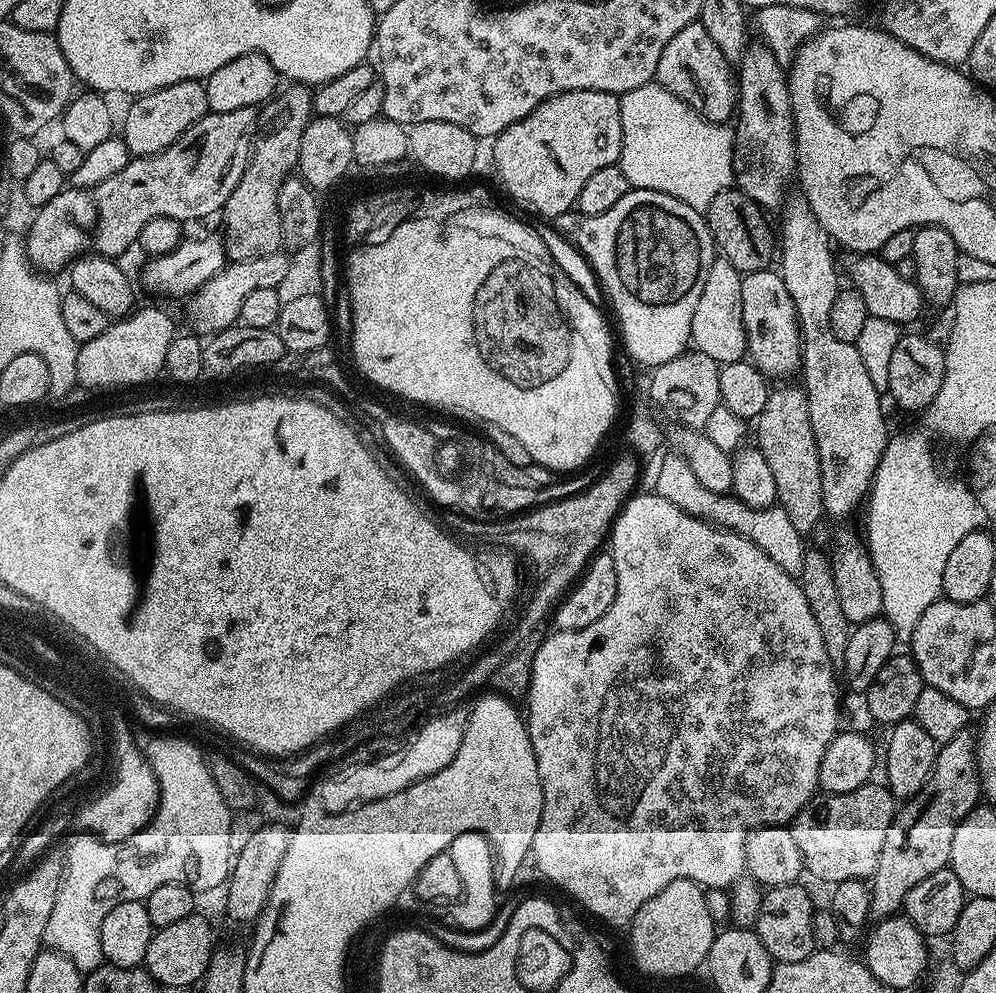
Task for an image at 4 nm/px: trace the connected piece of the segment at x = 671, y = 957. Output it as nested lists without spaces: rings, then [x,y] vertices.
[[[675,880],[634,914],[626,932],[632,960],[642,971],[652,976],[684,976],[707,961],[718,925],[711,920],[704,894],[705,889],[693,880]]]

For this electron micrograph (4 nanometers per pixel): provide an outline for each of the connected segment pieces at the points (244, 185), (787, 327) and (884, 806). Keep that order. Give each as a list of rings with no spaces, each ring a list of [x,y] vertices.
[[[295,82],[287,85],[288,89],[277,91],[276,95],[263,105],[262,123],[253,145],[252,156],[246,170],[234,186],[234,194],[224,203],[224,232],[222,239],[227,259],[232,262],[253,260],[269,256],[282,248],[282,226],[278,214],[278,194],[282,182],[293,175],[300,163],[302,134],[308,121],[313,119],[311,87]]]
[[[779,271],[749,272],[742,279],[742,322],[748,339],[747,355],[756,369],[769,378],[792,376],[801,371],[800,323]]]
[[[869,782],[858,790],[837,796],[821,795],[815,802],[809,802],[796,815],[795,820],[791,821],[794,842],[798,842],[798,850],[802,850],[804,867],[809,877],[817,876],[818,879],[825,880],[828,886],[835,886],[847,880],[867,881],[872,877],[878,866],[878,854],[882,850],[882,842],[886,839],[886,830],[890,830],[890,822],[898,811],[896,797],[883,783],[876,783]]]

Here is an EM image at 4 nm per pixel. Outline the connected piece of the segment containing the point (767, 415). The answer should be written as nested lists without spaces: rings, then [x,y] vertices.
[[[773,387],[768,393],[766,407],[762,414],[758,414],[754,421],[756,427],[755,447],[759,448],[762,458],[770,466],[774,473],[774,483],[778,485],[776,499],[779,507],[784,507],[783,519],[794,530],[801,534],[809,534],[820,524],[820,519],[825,519],[824,503],[822,502],[822,470],[818,462],[818,446],[814,438],[814,426],[810,426],[810,410],[808,409],[808,396],[804,393],[803,387],[776,388]]]

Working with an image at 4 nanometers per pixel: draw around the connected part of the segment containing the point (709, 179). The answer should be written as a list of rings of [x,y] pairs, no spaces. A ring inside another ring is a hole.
[[[658,83],[643,84],[620,96],[622,114],[622,150],[618,166],[626,174],[632,188],[658,190],[686,202],[694,210],[707,213],[710,202],[722,194],[722,190],[734,184],[734,142],[735,131],[727,123],[712,124],[702,118],[682,98],[670,94]]]

